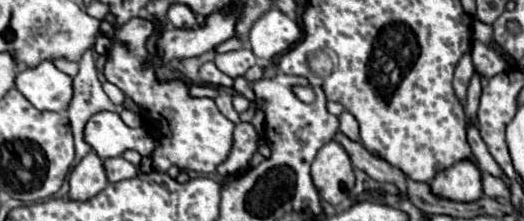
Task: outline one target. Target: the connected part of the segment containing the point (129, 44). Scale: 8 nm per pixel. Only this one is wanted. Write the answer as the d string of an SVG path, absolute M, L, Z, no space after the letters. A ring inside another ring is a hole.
M133 18L125 26L117 28L105 64L105 78L143 108L145 122L153 122L151 132L155 134L157 150L151 154L151 158L157 172L167 172L167 168L175 164L181 170L215 174L217 166L223 164L231 152L235 124L219 112L211 98L191 98L185 82L157 82L155 70L149 62L149 52L145 48L145 42L151 34L153 22L139 18Z

